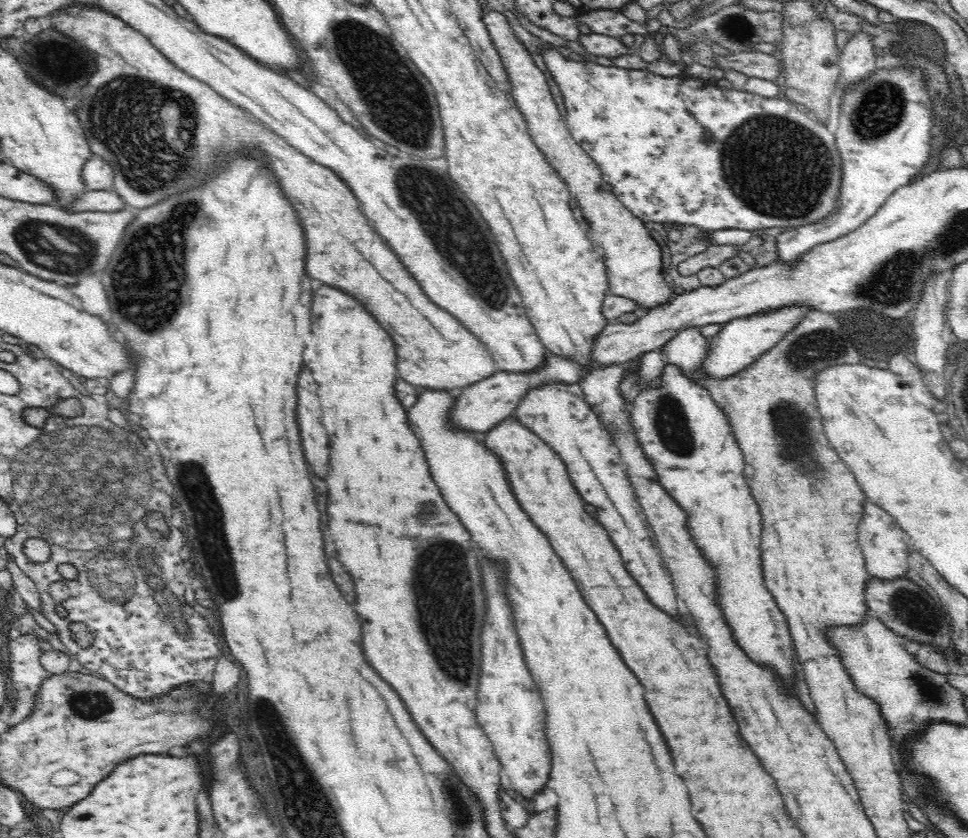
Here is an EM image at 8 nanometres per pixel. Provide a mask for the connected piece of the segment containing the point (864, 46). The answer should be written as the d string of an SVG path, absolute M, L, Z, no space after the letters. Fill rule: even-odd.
M862 31L855 33L842 46L837 62L839 68L842 68L838 80L840 87L848 90L880 68L880 56L874 54L873 48L869 35Z

